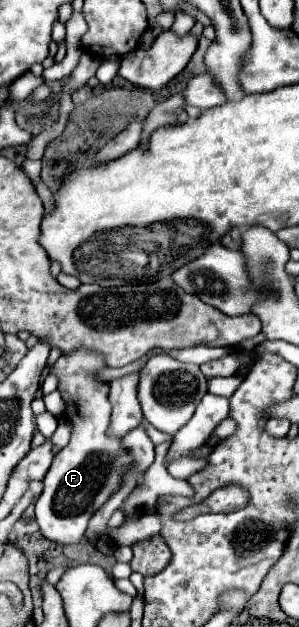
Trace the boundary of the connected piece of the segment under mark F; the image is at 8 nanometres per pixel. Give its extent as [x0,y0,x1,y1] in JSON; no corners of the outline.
[36,348,132,544]

